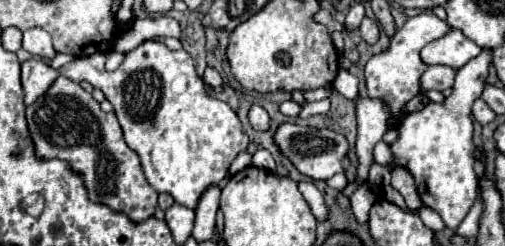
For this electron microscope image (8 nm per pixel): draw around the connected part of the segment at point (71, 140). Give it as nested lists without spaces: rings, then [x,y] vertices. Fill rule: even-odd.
[[[58,77],[56,83],[30,107],[26,107],[28,127],[40,159],[64,159],[82,173],[90,199],[114,211],[124,211],[132,221],[154,215],[158,193],[144,181],[140,157],[126,145],[114,113],[104,113],[100,103],[78,83]]]

